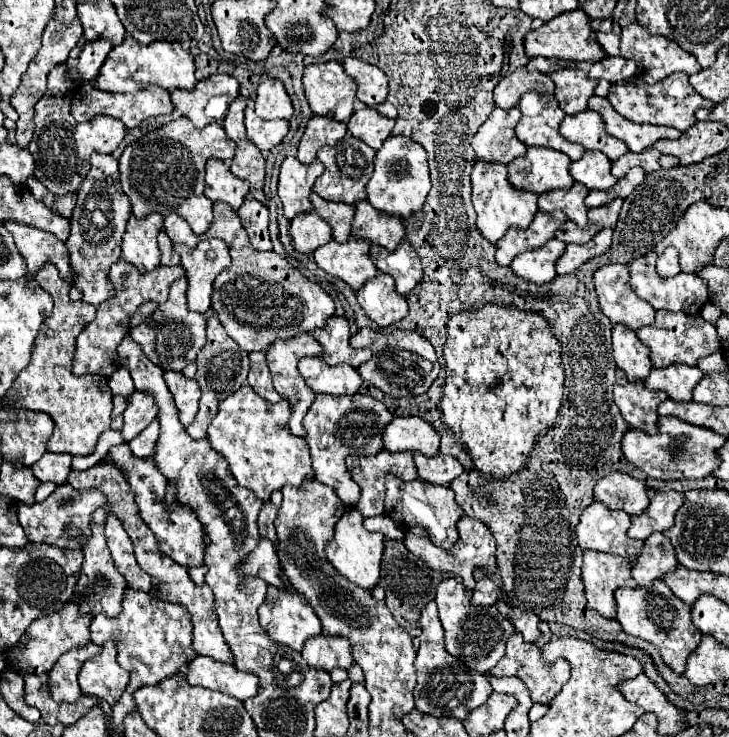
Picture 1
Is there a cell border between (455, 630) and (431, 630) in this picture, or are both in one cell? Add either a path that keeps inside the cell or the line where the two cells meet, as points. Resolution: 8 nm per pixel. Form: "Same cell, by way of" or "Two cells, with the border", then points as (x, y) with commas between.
Two cells, with the border (435, 600), (438, 606), (439, 618), (445, 631), (446, 651), (450, 655), (457, 657), (467, 669)

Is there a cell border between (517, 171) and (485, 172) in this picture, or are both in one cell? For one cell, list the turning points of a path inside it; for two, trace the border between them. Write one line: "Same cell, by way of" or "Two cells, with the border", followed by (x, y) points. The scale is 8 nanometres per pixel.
Two cells, with the border (507, 166), (508, 179), (510, 180), (511, 186), (517, 187), (519, 190), (529, 191), (538, 194), (539, 196)

